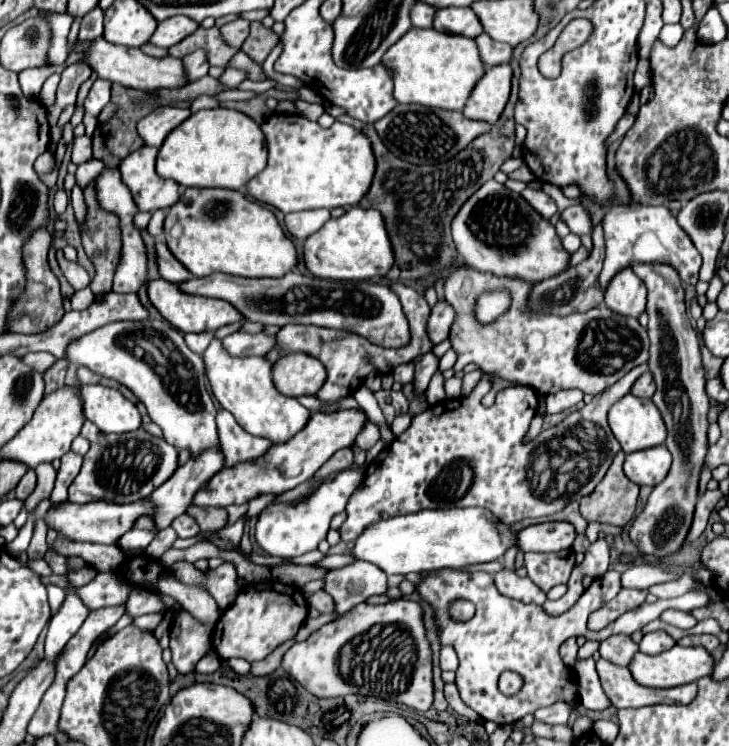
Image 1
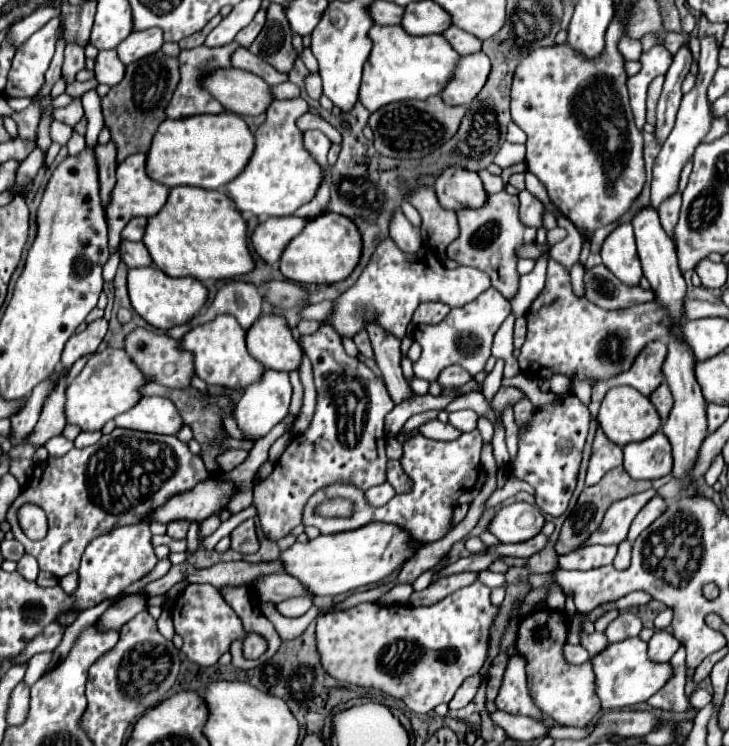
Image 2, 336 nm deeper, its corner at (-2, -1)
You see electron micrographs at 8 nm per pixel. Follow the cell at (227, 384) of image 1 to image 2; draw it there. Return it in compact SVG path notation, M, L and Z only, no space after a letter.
M224 313L214 321L190 329L180 339L180 349L190 351L194 355L194 371L208 385L220 385L226 389L244 389L258 381L264 373L262 363L254 361L246 349L246 331L238 325L236 317Z

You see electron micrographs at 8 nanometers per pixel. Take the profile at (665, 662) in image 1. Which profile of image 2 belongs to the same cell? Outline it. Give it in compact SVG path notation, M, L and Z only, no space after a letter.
M628 637L626 641L610 643L602 653L590 659L602 709L622 709L648 701L670 679L672 667L668 663L652 663L646 655L646 649L648 645L640 637Z

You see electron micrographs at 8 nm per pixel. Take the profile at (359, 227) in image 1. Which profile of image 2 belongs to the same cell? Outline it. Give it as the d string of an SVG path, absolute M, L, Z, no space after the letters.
M322 213L310 219L304 225L302 233L298 233L298 237L294 237L290 245L286 245L280 257L280 271L288 281L294 283L332 285L344 281L354 271L360 253L362 253L362 239L354 223L336 213Z

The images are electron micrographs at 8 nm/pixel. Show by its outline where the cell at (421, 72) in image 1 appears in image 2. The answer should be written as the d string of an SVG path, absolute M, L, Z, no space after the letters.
M372 25L368 37L372 39L372 51L364 65L360 103L370 113L392 101L426 99L430 95L442 93L460 59L460 55L454 53L454 49L444 37L440 35L414 37L408 35L400 25L392 25L392 27Z

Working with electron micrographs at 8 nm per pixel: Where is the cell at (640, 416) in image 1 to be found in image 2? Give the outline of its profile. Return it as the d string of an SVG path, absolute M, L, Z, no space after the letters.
M614 387L604 395L604 401L598 409L598 417L596 417L600 429L604 431L604 435L624 447L626 443L634 443L634 441L644 441L650 435L654 435L660 429L660 415L654 409L654 405L650 403L648 397L644 397L640 391L636 391L634 387Z

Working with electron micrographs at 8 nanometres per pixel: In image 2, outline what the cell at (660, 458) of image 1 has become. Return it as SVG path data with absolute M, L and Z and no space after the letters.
M656 431L646 441L628 443L624 447L624 469L630 473L630 477L648 479L648 481L654 481L654 479L668 475L672 471L672 447L670 447L668 437L662 431Z

